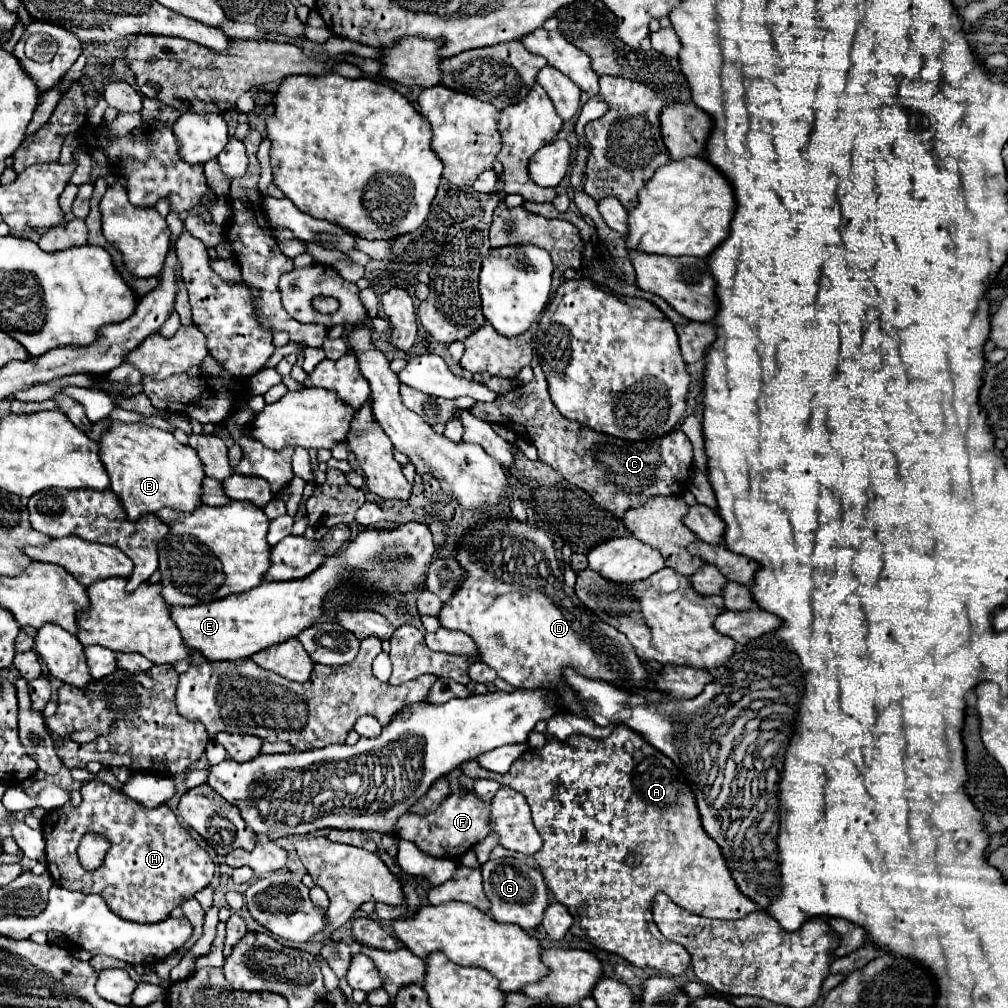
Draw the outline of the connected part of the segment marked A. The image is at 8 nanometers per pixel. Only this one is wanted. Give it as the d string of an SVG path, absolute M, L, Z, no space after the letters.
M619 724L615 728L615 732L609 736L609 738L589 738L589 736L583 736L583 734L573 734L569 736L567 740L557 740L557 738L549 738L547 744L539 750L533 750L529 748L511 768L507 774L501 774L501 776L491 776L491 778L497 778L499 784L503 786L509 786L521 794L525 794L525 798L529 800L529 806L531 806L531 814L533 814L533 824L537 828L537 832L541 834L543 838L543 846L539 852L535 852L535 856L531 854L527 858L527 864L531 868L537 868L545 882L547 882L547 888L549 892L553 894L553 898L561 904L567 906L569 914L573 916L573 928L571 932L575 936L579 936L581 940L587 940L589 944L601 948L601 950L607 950L607 952L613 952L613 954L619 954L621 958L625 958L627 962L631 962L633 966L639 966L639 968L655 968L655 970L661 970L661 972L667 972L671 976L681 976L685 974L685 970L689 968L691 964L691 956L689 952L677 944L677 942L669 942L665 940L663 936L659 936L659 930L651 918L651 902L653 902L653 896L657 892L665 892L675 904L683 906L685 910L693 910L693 914L701 914L705 918L721 918L721 920L737 920L737 918L745 918L747 914L755 912L757 910L757 904L747 898L745 894L741 894L741 890L735 886L735 880L731 876L731 870L727 868L727 860L723 858L723 852L721 852L721 846L703 830L703 824L701 824L701 814L697 810L697 802L695 802L695 794L689 786L689 782L685 780L683 772L671 762L671 758L667 758L663 752L659 752L657 748L653 748L641 734L635 734L631 728Z

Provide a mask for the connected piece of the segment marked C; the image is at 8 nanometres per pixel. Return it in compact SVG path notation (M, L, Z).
M539 366L529 384L521 384L511 392L497 396L491 404L477 402L469 410L489 424L503 424L513 432L517 430L525 442L533 442L541 462L555 468L567 482L585 490L599 506L619 518L623 518L629 508L643 506L651 496L681 496L687 488L691 440L681 430L673 430L653 440L627 442L581 426L579 422L571 422L563 418L551 402L547 380Z

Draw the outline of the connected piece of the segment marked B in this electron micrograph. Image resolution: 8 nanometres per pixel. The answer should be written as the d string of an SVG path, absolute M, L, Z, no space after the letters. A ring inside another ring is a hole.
M113 420L111 428L103 432L99 456L111 478L111 490L121 498L129 520L139 520L143 514L151 514L161 508L173 508L177 512L191 512L203 504L201 502L201 494L203 494L201 490L203 490L203 478L205 478L203 462L199 462L199 456L195 454L191 446L177 442L173 434L167 430L151 428L145 424L123 424L123 422Z

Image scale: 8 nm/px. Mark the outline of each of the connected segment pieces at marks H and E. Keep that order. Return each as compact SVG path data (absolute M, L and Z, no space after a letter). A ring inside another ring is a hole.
M97 778L81 786L81 796L81 806L75 808L67 802L59 810L47 812L41 820L47 842L47 868L59 886L99 894L117 916L131 922L161 922L183 900L209 886L215 876L211 856L179 824L167 804L145 808ZM89 832L109 842L103 864L93 872L85 870L77 856L79 842Z
M407 522L399 524L393 530L363 530L353 540L339 550L339 554L327 556L325 564L319 566L313 574L301 580L291 582L263 582L255 590L249 590L247 594L235 594L231 598L223 598L219 602L209 602L205 606L189 606L189 608L173 608L171 616L181 630L181 636L185 644L193 650L199 650L207 660L239 660L249 658L259 650L265 650L269 646L287 642L291 638L297 638L299 632L307 630L307 626L313 626L323 616L323 608L327 602L327 596L331 596L337 590L345 588L347 578L355 576L361 580L357 590L365 590L369 594L415 594L423 586L423 578L427 578L427 566L433 562L437 554L437 548L433 544L433 536L429 526L419 522Z

